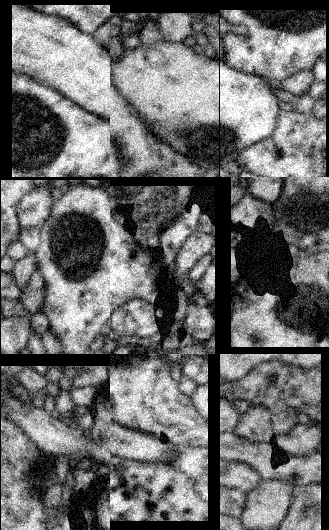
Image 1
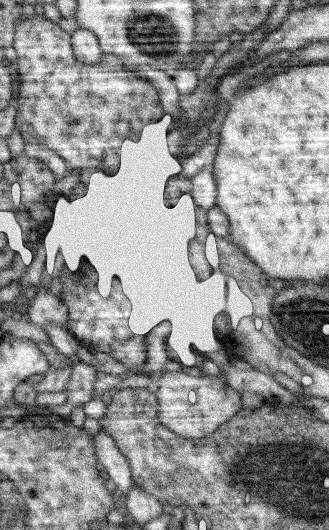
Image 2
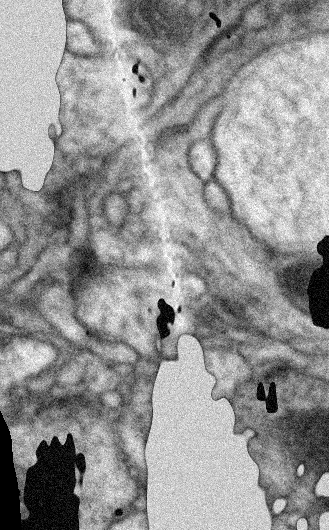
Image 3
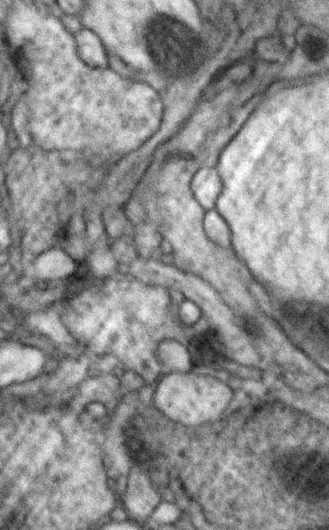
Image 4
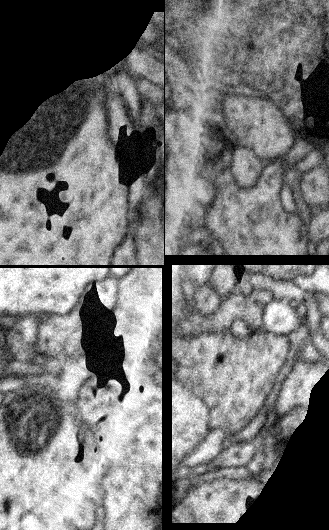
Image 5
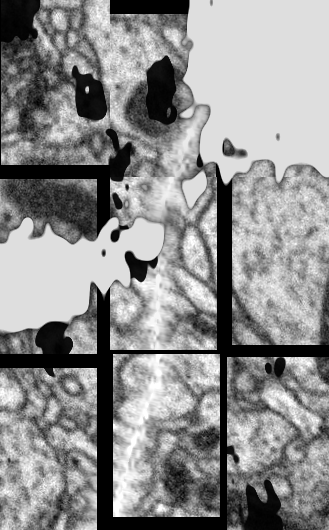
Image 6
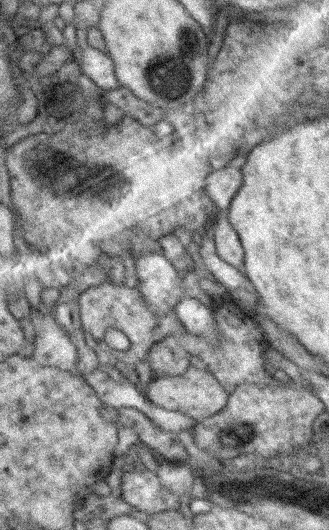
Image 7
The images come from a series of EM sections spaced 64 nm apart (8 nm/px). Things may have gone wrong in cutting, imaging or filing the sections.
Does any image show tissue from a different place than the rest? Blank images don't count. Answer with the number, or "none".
1

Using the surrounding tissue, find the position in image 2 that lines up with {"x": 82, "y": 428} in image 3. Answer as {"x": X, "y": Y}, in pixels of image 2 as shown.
{"x": 64, "y": 436}

